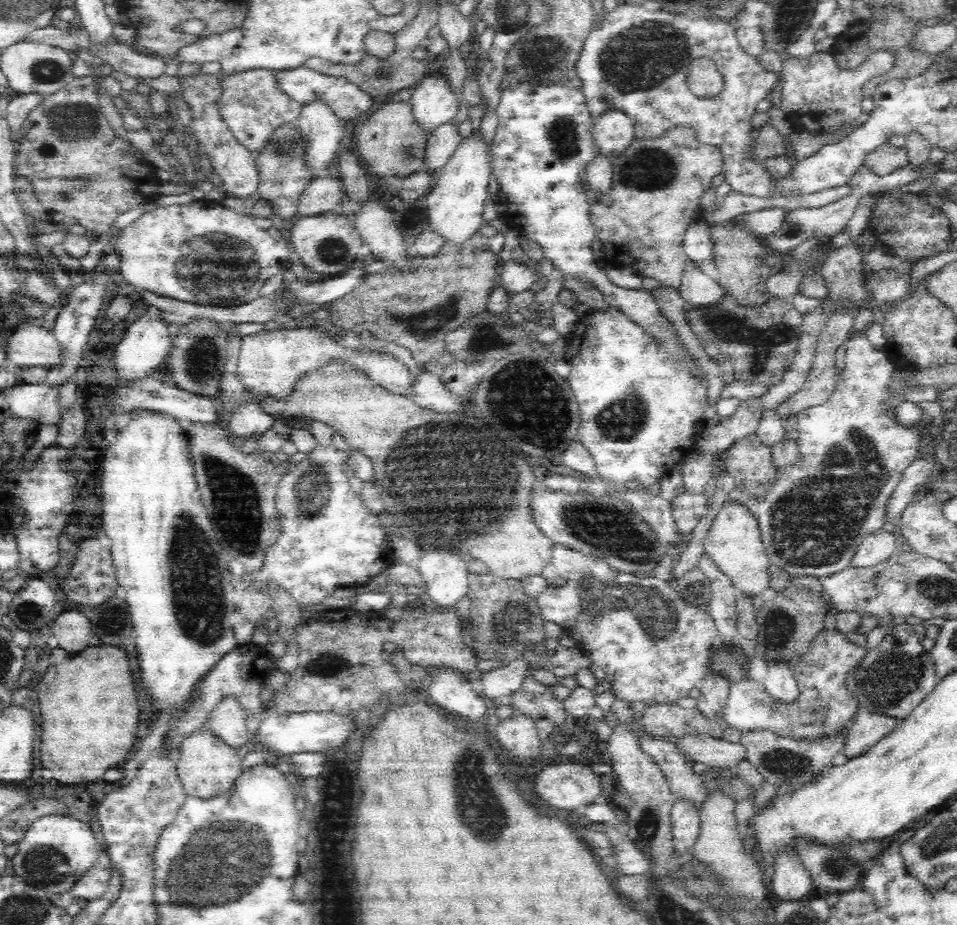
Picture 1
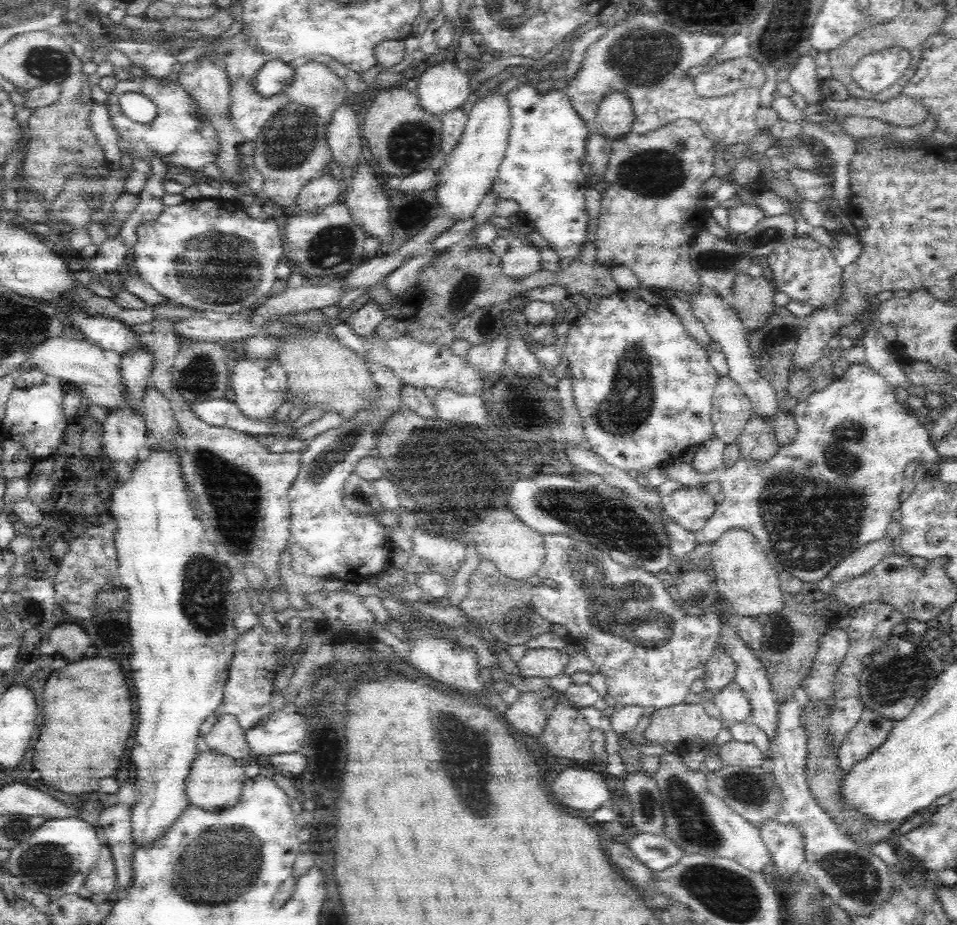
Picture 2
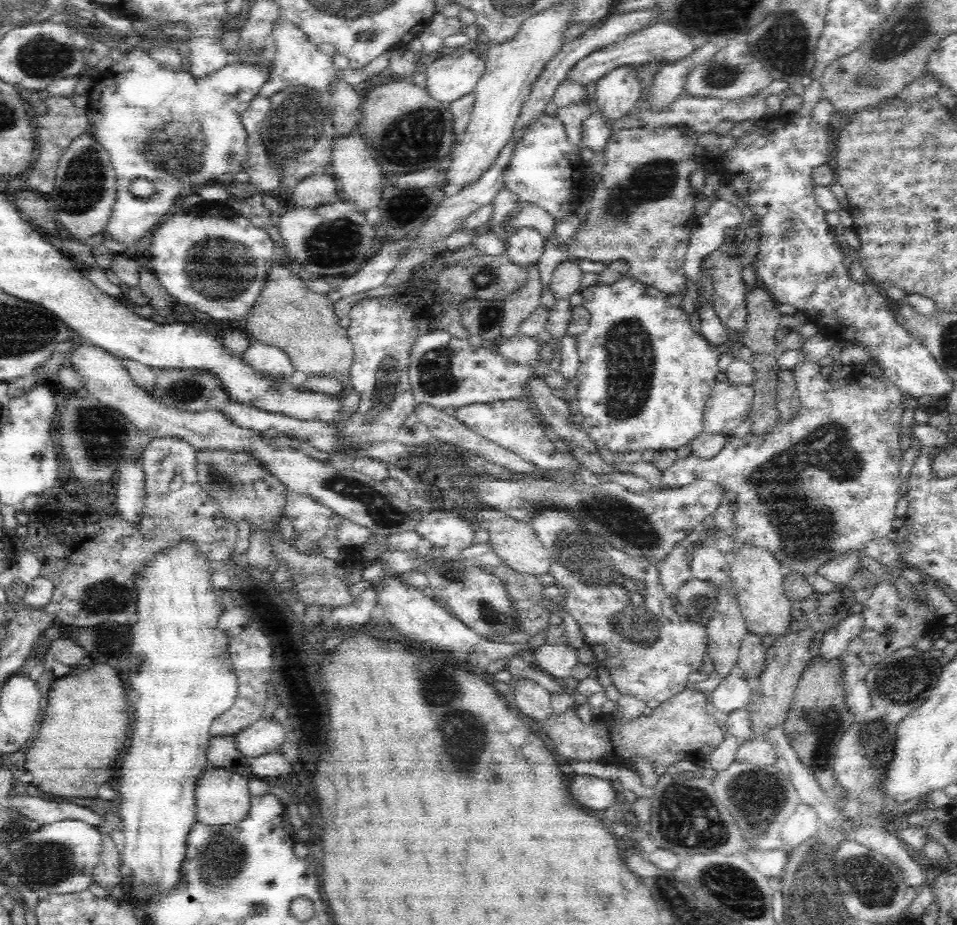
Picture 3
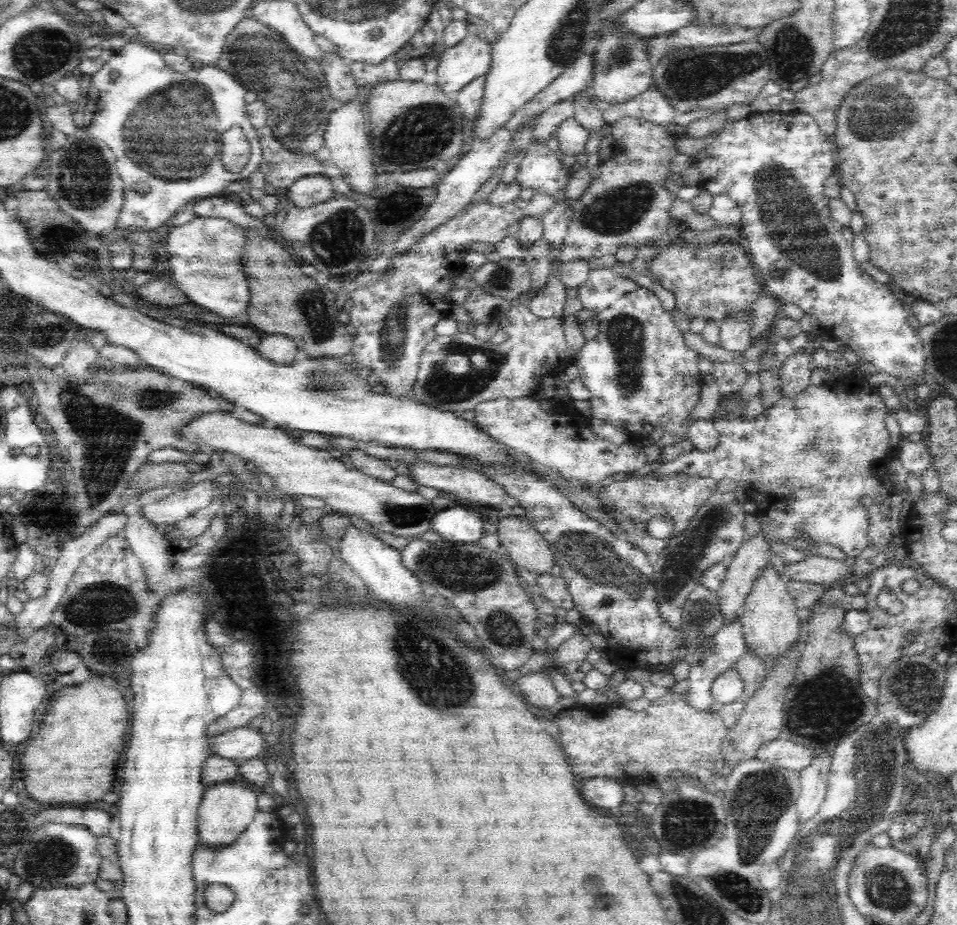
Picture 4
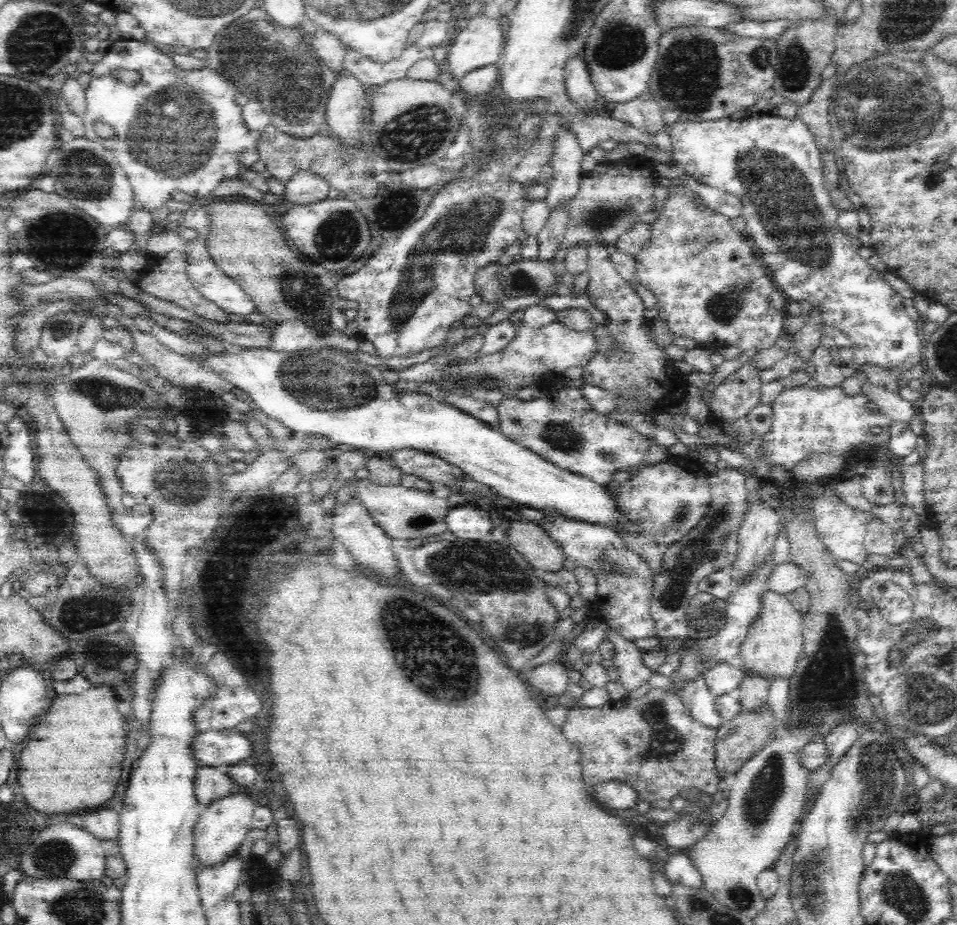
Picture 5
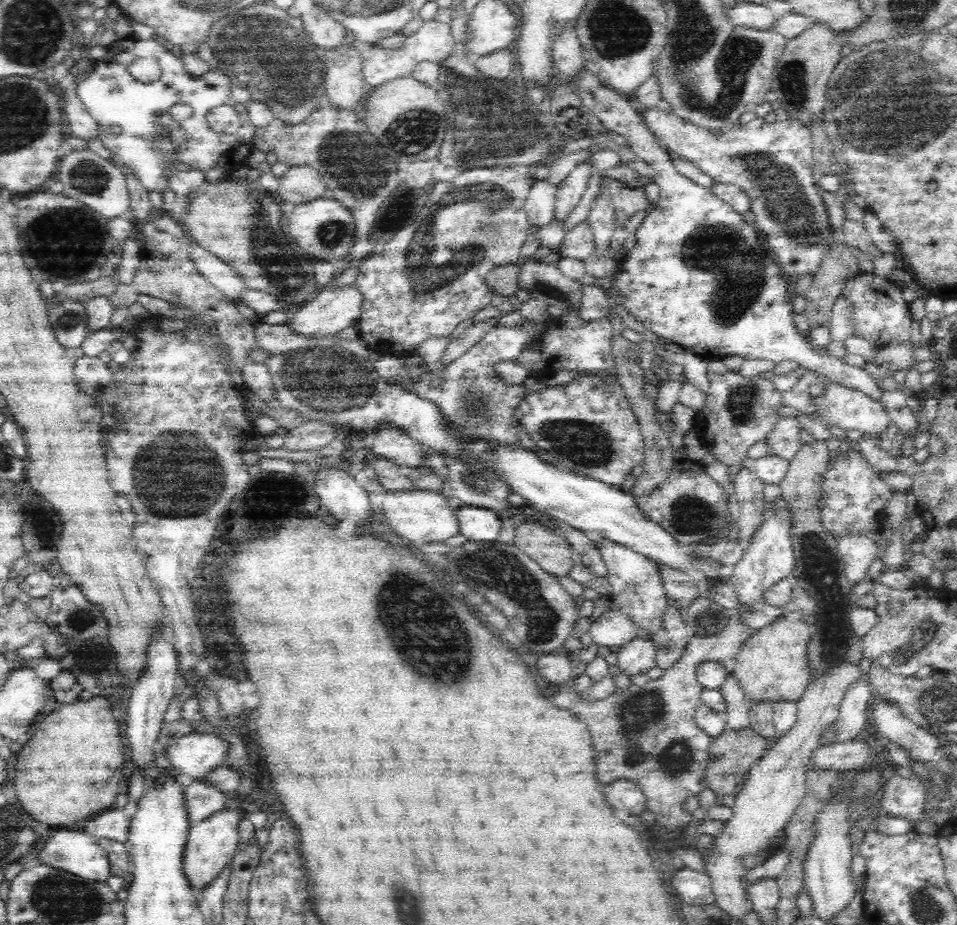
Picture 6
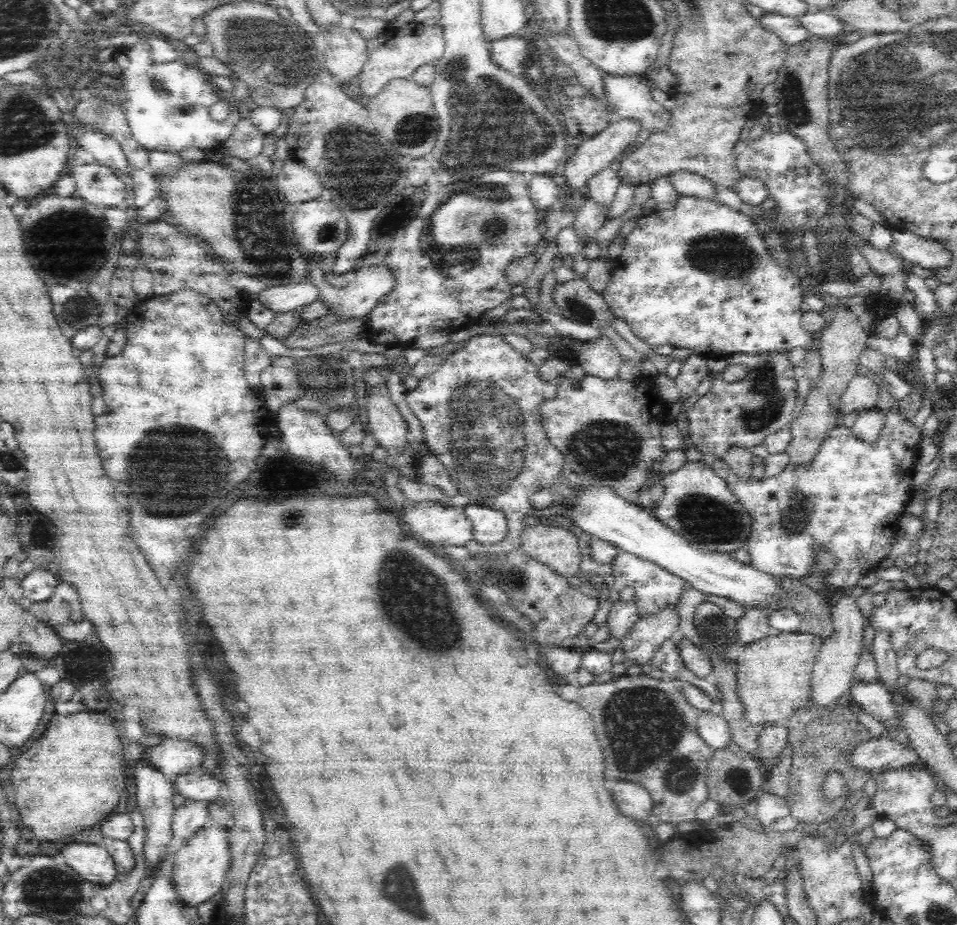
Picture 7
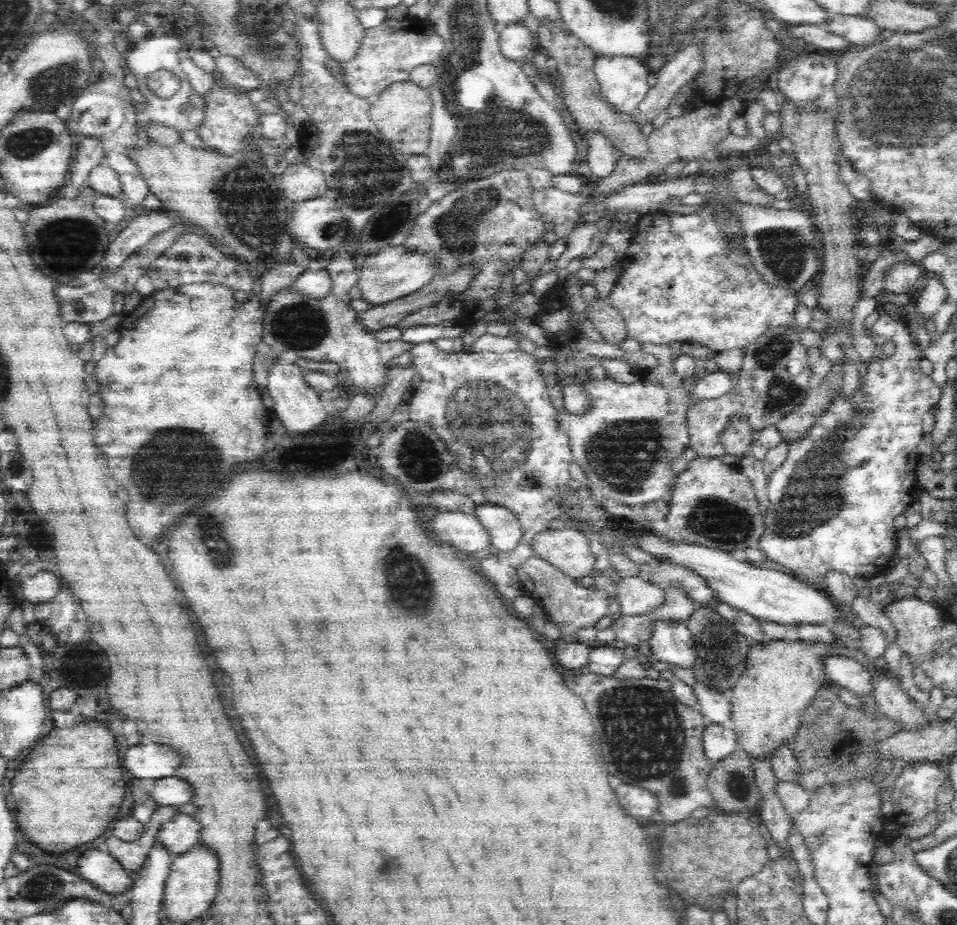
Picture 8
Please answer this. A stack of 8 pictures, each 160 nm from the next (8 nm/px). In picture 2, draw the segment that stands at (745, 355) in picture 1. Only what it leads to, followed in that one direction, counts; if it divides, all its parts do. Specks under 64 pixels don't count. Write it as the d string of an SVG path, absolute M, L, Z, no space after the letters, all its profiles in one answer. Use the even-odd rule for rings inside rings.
M775 306L770 318L752 330L744 330L744 337L752 355L752 361L758 374L772 385L778 399L788 398L789 374L791 369L792 354L800 334L800 318L792 315L785 307Z

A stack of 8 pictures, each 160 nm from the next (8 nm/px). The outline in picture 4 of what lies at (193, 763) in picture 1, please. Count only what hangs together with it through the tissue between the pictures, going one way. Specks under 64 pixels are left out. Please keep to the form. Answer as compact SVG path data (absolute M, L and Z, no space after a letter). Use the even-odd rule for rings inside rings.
M241 780L224 781L206 788L197 810L197 829L201 844L222 848L232 844L246 830L258 812L257 788Z

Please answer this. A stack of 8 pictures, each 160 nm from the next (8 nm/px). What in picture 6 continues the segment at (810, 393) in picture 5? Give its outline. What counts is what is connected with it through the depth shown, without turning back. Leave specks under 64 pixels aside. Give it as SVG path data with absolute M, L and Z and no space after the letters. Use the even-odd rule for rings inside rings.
M831 383L824 387L823 392L816 397L812 397L810 400L812 405L814 405L814 415L816 418L813 420L817 422L818 426L824 426L826 429L829 428L839 428L842 432L852 432L853 430L858 430L858 432L870 433L873 437L879 437L889 426L891 418L889 414L884 409L882 403L874 401L862 391L858 389L846 388L838 383ZM797 416L782 417L767 436L768 447L776 456L790 462L802 450L800 432L806 426L800 424Z

